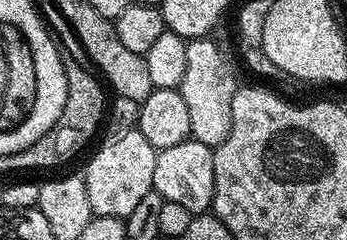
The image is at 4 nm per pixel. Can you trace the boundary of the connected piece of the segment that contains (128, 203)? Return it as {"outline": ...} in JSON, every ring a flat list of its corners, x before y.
{"outline":[[137,129,108,138,108,140,108,143,88,161,87,172,82,172,81,178,89,193,89,205,95,215,126,220,127,215,133,213,134,207,140,203,141,197,145,197,145,193,153,189,153,165,157,152,153,145,149,145,149,141,145,141,145,137]]}

